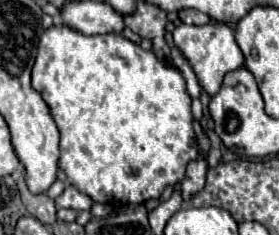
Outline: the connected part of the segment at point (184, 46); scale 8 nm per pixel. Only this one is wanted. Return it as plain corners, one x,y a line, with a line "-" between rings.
182,23
180,27
174,29
174,45
188,59
188,63
192,65
192,69
196,73
200,87
208,95
216,95
226,73
240,69
244,65
244,55
242,55
240,47
234,39
234,31
226,23
208,23
208,25
202,25
202,27

